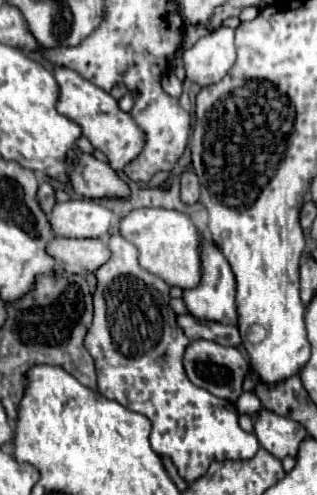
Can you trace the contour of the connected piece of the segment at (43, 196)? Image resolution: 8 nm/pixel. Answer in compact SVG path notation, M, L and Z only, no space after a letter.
M42 183L40 189L38 189L38 201L40 201L40 207L46 215L52 213L54 205L56 205L56 191L50 183Z

